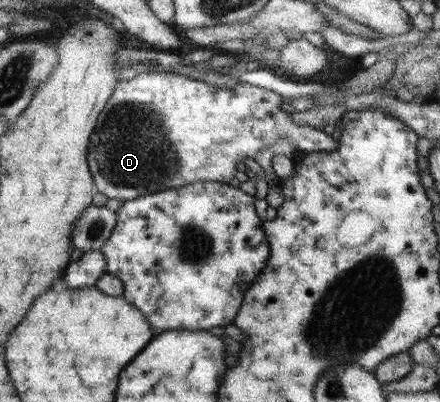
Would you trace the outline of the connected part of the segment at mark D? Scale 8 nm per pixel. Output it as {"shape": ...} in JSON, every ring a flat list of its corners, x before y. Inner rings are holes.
{"shape":[[160,72,160,73,143,73,142,75,136,75,126,81,120,81,116,83,112,97,108,100,108,103,104,106,104,109,97,117,98,123,94,128,94,131,90,136,90,144,88,146,88,169,90,169,90,175,94,181,94,187,96,192,102,193,109,197,109,199,122,199,125,201,132,200,136,197,146,196,152,193,162,192,166,189,179,189,183,186,195,183,195,182,217,182,228,184,232,178,235,177,236,163,242,163,246,158,254,160,254,156,264,150,264,148,270,148,274,144,278,144,279,141,291,141,298,150,305,153,313,152,331,152,338,149,337,139,334,140,331,135,327,135,324,130,316,129,314,126,298,125,293,120,293,114,287,107,287,101,275,91,261,88,246,82,240,82,234,87,214,87,204,81,192,79,190,77,176,74,173,72]]}

